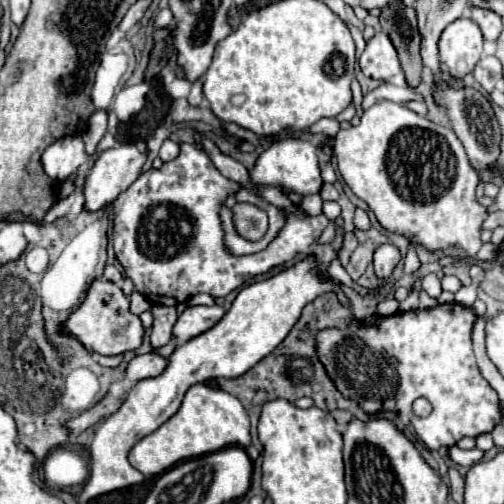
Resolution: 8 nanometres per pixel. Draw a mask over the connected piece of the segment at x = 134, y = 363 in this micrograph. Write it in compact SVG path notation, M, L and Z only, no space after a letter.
M154 352L134 356L134 358L128 362L128 368L126 368L126 380L130 380L132 384L136 384L136 382L140 382L140 380L144 380L144 378L158 376L158 374L164 372L166 364L168 364L168 360L156 356Z

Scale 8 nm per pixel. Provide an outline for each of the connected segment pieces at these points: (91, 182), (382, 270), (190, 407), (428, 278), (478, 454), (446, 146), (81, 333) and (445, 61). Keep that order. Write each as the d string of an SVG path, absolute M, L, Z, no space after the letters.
M120 144L104 152L106 158L94 162L84 184L84 208L102 210L118 194L122 194L142 172L148 152L140 150L136 144Z
M382 244L378 246L378 250L374 252L374 270L380 278L390 278L392 268L400 262L402 254L398 250L398 246L394 244Z
M196 384L186 392L180 410L164 426L142 438L130 450L130 464L146 476L158 476L180 460L216 452L224 446L250 446L248 414L240 400L232 394L210 388L206 384Z
M426 274L426 276L422 278L422 290L424 290L426 294L430 294L432 298L438 298L440 292L442 292L438 276L436 276L436 274Z
M450 446L450 448L448 448L448 456L450 456L452 462L470 468L470 466L474 466L474 464L484 456L484 452L478 450L478 448L472 448L472 450L460 450L458 446Z
M378 100L368 108L356 126L344 126L334 136L334 154L344 182L352 192L362 198L370 210L376 214L378 222L392 232L400 232L416 244L426 246L434 252L444 252L448 248L460 248L468 256L478 254L482 248L480 232L482 222L488 216L486 208L476 202L478 174L470 166L458 136L444 126L418 116L404 104L390 100Z
M98 278L88 290L86 300L76 308L70 318L64 322L64 332L76 336L90 352L114 356L124 354L128 350L136 350L142 344L144 338L144 326L138 316L134 316L128 310L130 300L124 296L124 292L110 280Z
M458 18L448 24L438 40L440 62L452 78L470 74L482 54L480 26L470 18Z

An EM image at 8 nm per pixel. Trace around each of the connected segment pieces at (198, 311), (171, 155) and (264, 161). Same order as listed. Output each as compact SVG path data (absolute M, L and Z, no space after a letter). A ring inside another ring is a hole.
M192 306L186 308L176 326L174 326L174 336L178 340L178 344L188 342L194 336L200 336L202 332L210 330L222 316L224 316L226 308L224 306Z
M164 140L162 148L160 148L160 158L162 158L162 162L170 162L170 160L174 160L178 156L178 152L180 152L180 146L176 142Z
M276 140L272 142L256 160L256 166L250 170L250 182L252 186L274 186L282 194L286 192L298 192L300 196L318 194L322 188L322 176L320 166L316 158L316 148L308 140Z

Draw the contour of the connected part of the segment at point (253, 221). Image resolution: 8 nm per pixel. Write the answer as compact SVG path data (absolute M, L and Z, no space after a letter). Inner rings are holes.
M236 204L234 208L236 208L236 212L232 212L234 230L250 242L260 240L268 230L266 212L252 204ZM258 218L260 218L260 222L258 222Z

